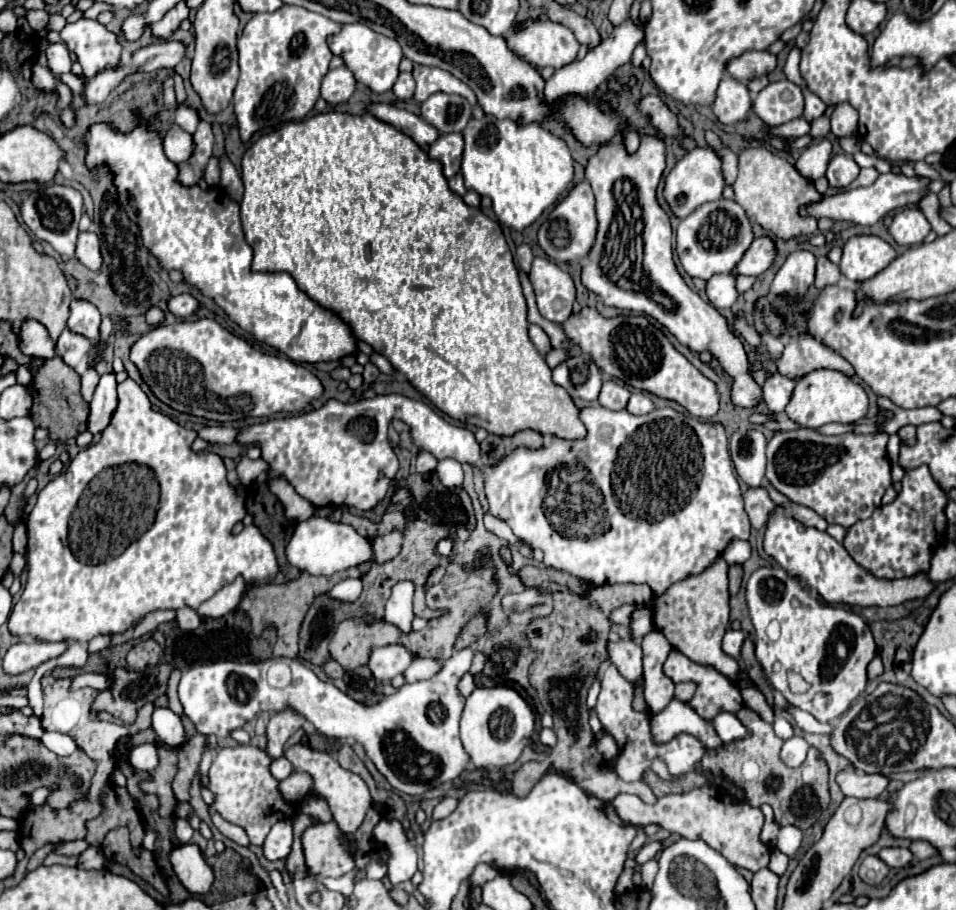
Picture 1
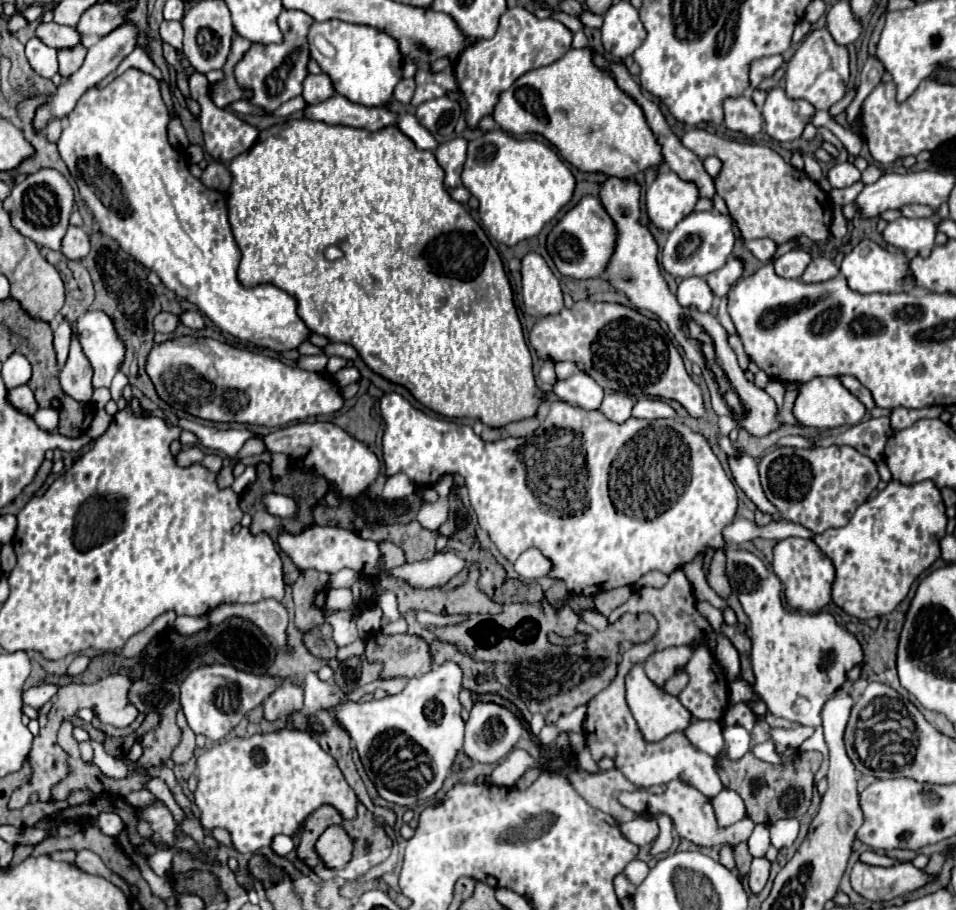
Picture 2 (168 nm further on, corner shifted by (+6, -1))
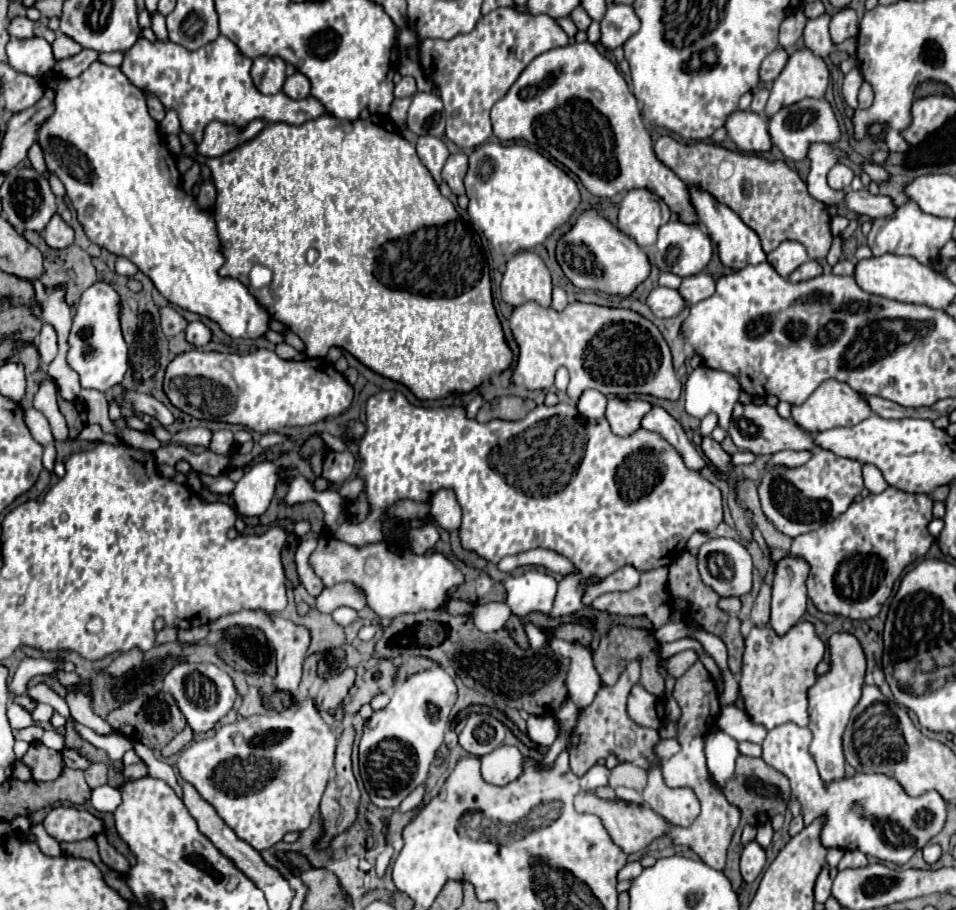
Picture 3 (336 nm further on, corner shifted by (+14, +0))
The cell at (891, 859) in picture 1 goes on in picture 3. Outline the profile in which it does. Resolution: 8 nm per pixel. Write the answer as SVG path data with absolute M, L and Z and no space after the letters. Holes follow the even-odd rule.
M852 850L852 852L844 852L844 856L842 856L840 864L838 864L838 870L846 870L846 868L862 868L862 866L866 866L866 864L868 864L866 856L864 856L862 852L858 852L858 850Z

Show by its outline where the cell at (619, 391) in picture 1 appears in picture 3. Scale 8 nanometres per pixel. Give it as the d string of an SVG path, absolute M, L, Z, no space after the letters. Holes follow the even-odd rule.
M608 396L606 418L614 434L630 436L640 428L640 422L650 412L650 408L652 406L644 400L622 400L616 396Z

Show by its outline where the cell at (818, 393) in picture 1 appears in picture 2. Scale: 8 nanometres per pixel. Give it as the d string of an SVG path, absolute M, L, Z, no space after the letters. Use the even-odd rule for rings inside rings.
M814 377L800 385L800 393L794 401L792 415L802 425L818 427L818 429L834 429L834 427L842 427L842 425L860 423L862 417L866 415L866 407L836 377Z

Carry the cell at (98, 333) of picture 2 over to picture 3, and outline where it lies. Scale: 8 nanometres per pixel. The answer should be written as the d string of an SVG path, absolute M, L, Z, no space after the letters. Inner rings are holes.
M96 282L82 294L76 316L72 318L72 330L68 336L70 348L66 354L66 362L78 374L82 388L106 392L122 382L128 370L128 346L122 338L120 312L120 296L106 282Z

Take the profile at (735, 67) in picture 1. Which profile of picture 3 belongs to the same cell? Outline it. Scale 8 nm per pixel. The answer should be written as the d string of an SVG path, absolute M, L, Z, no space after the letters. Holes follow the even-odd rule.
M784 48L774 50L774 52L772 52L768 58L764 58L764 62L762 62L760 80L762 80L764 84L770 84L772 80L776 80L778 74L784 70L786 62L788 62L788 52L786 52Z

